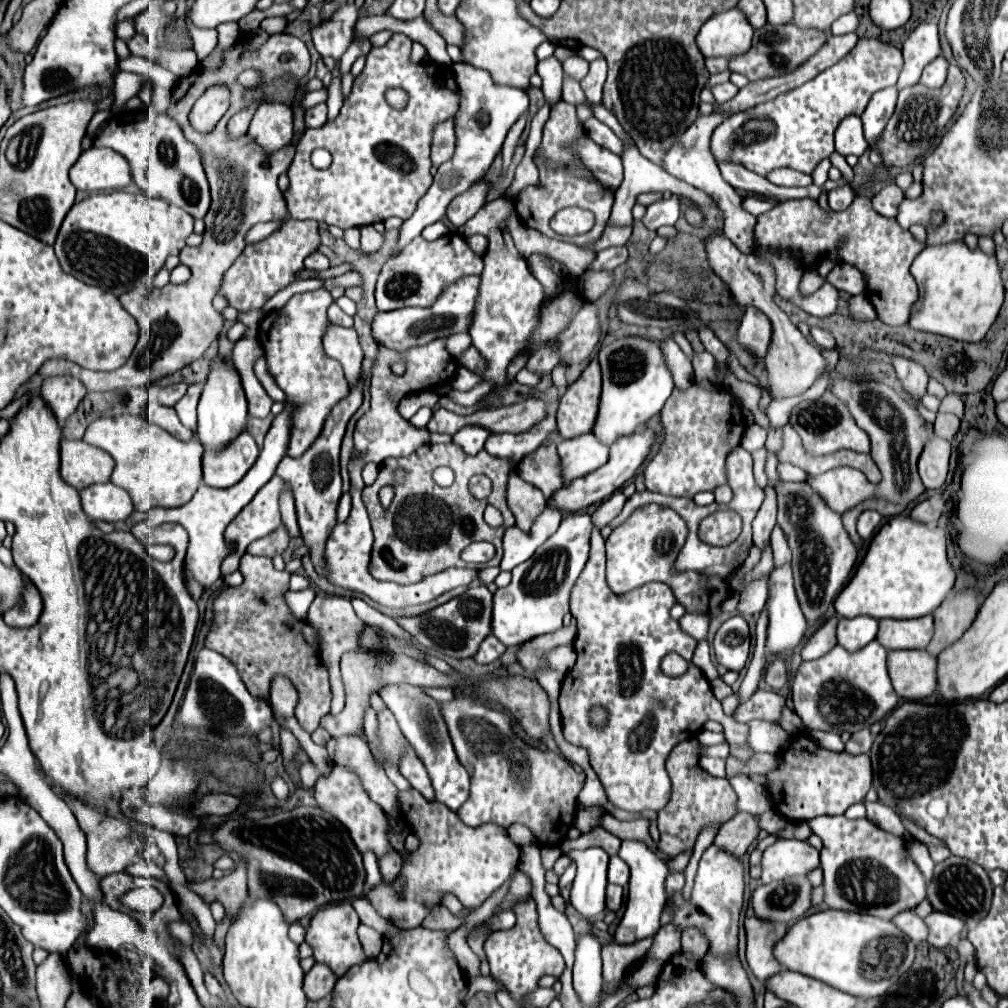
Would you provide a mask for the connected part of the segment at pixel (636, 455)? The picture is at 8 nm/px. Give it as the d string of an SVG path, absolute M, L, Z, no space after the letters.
M646 428L636 430L632 436L620 438L616 444L610 446L610 458L608 458L608 462L604 466L600 466L598 470L590 472L588 476L584 476L580 480L572 480L568 486L556 490L552 494L552 498L548 498L546 506L556 508L560 512L578 512L578 510L586 510L588 506L592 506L592 504L596 504L600 500L610 498L616 492L616 488L622 488L624 482L628 482L638 472L638 468L642 466L644 458L648 456L648 452L652 448L652 442L654 442L654 436Z

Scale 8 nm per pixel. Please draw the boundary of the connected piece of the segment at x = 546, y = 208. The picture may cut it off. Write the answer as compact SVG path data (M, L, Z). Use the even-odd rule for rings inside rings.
M540 166L540 184L538 186L528 186L520 192L520 196L514 200L516 204L516 210L520 214L520 220L530 226L530 228L536 228L540 232L544 232L546 236L550 238L556 238L556 240L566 240L566 242L572 242L576 246L588 246L592 242L596 242L602 232L604 232L604 226L606 226L606 220L610 216L610 210L612 210L612 190L608 188L602 188L600 184L594 184L594 182L588 182L588 180L582 180L582 178L576 178L572 174L568 174L566 170L548 170L544 166ZM566 206L578 206L578 208L586 208L590 212L594 212L596 216L596 224L590 232L586 234L580 234L580 236L560 236L556 234L552 228L550 228L550 218L566 208Z

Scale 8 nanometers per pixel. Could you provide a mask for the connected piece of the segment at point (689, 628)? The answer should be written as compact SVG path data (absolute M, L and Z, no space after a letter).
M684 614L684 616L678 620L678 624L680 624L680 628L682 628L688 636L692 636L692 638L696 638L696 640L702 640L702 638L706 638L706 634L708 634L710 620L708 620L706 616L702 616L702 614Z

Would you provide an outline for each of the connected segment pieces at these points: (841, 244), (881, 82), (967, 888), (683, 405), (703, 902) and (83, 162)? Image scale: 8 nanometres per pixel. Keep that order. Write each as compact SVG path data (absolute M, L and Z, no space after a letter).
M856 196L854 202L840 212L826 212L816 200L786 200L772 210L760 214L754 226L754 240L760 248L778 248L788 252L804 270L816 268L830 254L838 254L842 264L860 268L868 284L868 300L872 302L878 320L888 326L908 324L912 304L918 300L918 288L910 274L910 264L926 244L914 240L908 230L902 230L896 218L884 218L874 208L868 196Z
M860 38L858 44L852 48L852 52L848 52L840 62L836 62L832 68L820 72L814 80L806 82L804 86L794 88L770 102L758 104L752 110L738 112L738 114L732 114L730 118L726 118L712 134L710 152L714 154L716 162L726 160L732 164L740 164L760 176L766 176L768 172L772 172L776 168L792 168L792 170L796 168L798 172L812 174L814 168L820 164L820 160L828 158L834 152L834 130L838 128L838 124L850 114L860 116L874 92L896 84L902 64L904 64L904 60L902 60L900 48L896 48L892 44L884 44L876 38Z
M950 856L944 862L936 864L934 878L928 884L928 900L932 902L934 910L948 912L970 926L988 914L992 902L992 882L986 870L980 868L976 862L966 860L962 856Z
M692 384L686 390L674 388L662 412L662 444L658 454L648 462L644 476L646 488L666 496L692 498L696 492L714 490L726 484L726 456L740 444L744 420L734 396L720 388L706 390Z
M712 844L702 854L692 898L684 900L680 892L674 896L668 896L668 902L674 906L672 922L678 924L680 928L698 926L700 930L704 930L704 934L708 936L710 948L714 952L734 954L738 950L738 916L742 910L742 896L744 896L742 868L744 866L736 856Z
M88 148L70 168L70 180L78 190L122 190L132 182L130 164L112 148Z

